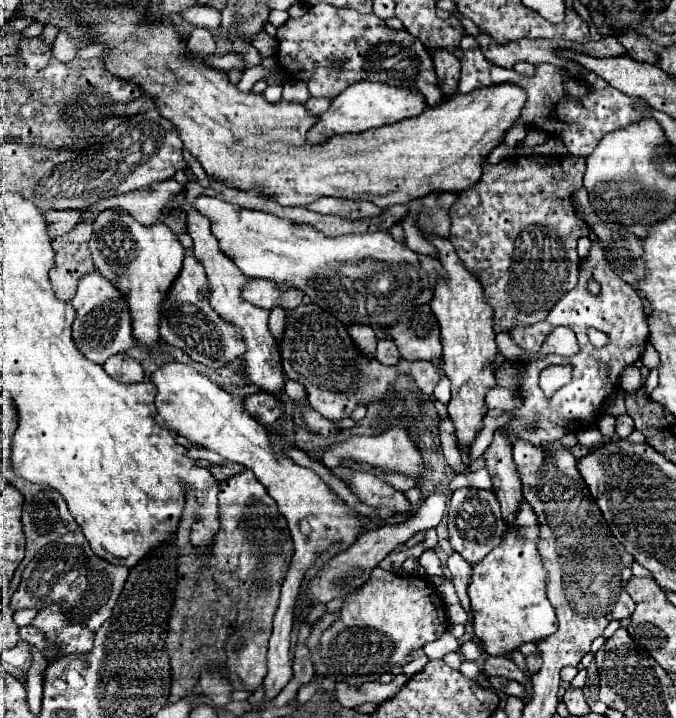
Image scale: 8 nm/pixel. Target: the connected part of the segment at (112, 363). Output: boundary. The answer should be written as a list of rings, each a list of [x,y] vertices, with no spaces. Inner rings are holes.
[[[128,354],[110,356],[104,362],[104,370],[114,380],[120,380],[120,382],[126,382],[126,384],[134,384],[134,382],[142,382],[144,380],[144,370],[142,370],[140,362],[134,360],[132,356],[128,356]]]

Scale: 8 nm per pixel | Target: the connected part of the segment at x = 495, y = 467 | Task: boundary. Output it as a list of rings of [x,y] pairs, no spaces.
[[[494,434],[492,444],[484,452],[486,468],[492,474],[492,488],[496,490],[498,502],[502,506],[502,516],[508,524],[514,522],[514,514],[518,510],[522,498],[522,486],[516,472],[516,464],[512,462],[512,446],[502,434]]]

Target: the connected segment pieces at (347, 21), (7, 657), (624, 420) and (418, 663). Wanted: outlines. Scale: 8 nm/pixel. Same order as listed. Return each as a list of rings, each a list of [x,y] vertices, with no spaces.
[[[316,4],[304,16],[290,18],[276,32],[276,60],[288,80],[300,80],[314,98],[336,98],[354,82],[370,80],[402,90],[416,90],[428,106],[444,100],[430,50],[406,30],[392,30],[376,14]]]
[[[20,640],[14,648],[8,648],[8,650],[4,652],[2,660],[4,660],[6,664],[12,664],[12,666],[24,666],[24,664],[28,664],[28,662],[32,660],[32,648],[30,648],[28,642]]]
[[[628,414],[616,418],[616,434],[618,434],[618,438],[626,438],[632,430],[634,430],[634,422],[630,420]]]
[[[418,656],[418,658],[412,658],[410,662],[406,662],[404,666],[402,666],[402,672],[406,674],[406,676],[414,676],[414,674],[418,674],[422,668],[424,668],[424,664],[428,662],[428,656]]]

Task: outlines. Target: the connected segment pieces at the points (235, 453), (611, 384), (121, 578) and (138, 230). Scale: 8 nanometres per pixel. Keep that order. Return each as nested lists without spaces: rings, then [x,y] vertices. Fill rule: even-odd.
[[[184,362],[162,364],[152,374],[150,380],[158,388],[158,396],[154,400],[158,420],[166,422],[170,430],[176,430],[194,444],[200,444],[202,448],[214,450],[226,460],[250,468],[254,476],[268,488],[268,494],[276,500],[278,510],[288,520],[288,528],[296,552],[292,556],[292,566],[288,570],[288,576],[282,584],[278,610],[274,614],[274,630],[268,648],[268,674],[264,678],[266,698],[274,698],[292,678],[292,660],[288,650],[290,650],[290,634],[294,622],[294,602],[304,572],[314,564],[314,554],[318,550],[330,550],[336,542],[348,548],[362,532],[362,524],[358,522],[354,512],[346,510],[346,506],[336,500],[336,494],[324,484],[324,480],[314,470],[302,468],[294,464],[290,458],[278,456],[272,450],[266,428],[258,424],[252,416],[246,416],[240,396],[230,396],[218,384],[210,382],[204,374],[196,372],[192,364],[184,364]]]
[[[600,240],[592,242],[590,254],[580,260],[580,276],[578,276],[578,284],[576,288],[572,288],[566,296],[562,296],[562,300],[558,300],[558,304],[554,304],[554,308],[548,312],[546,320],[538,322],[538,324],[530,324],[530,326],[514,326],[510,330],[512,340],[528,354],[538,356],[534,360],[528,362],[518,362],[520,366],[520,388],[518,388],[518,396],[522,400],[522,406],[512,410],[510,422],[508,422],[508,430],[516,436],[522,438],[534,446],[550,446],[552,442],[560,440],[566,434],[572,434],[576,430],[568,428],[568,424],[576,424],[580,426],[588,426],[598,422],[598,418],[604,414],[602,406],[604,400],[612,394],[612,390],[618,388],[620,384],[620,374],[624,368],[634,366],[646,348],[648,342],[648,324],[646,324],[646,314],[644,314],[644,300],[638,296],[638,292],[632,288],[632,284],[624,282],[618,272],[610,266],[610,262],[604,256],[604,246]],[[596,280],[600,284],[600,294],[590,294],[588,292],[588,282]],[[556,326],[568,326],[574,330],[576,338],[578,338],[578,354],[564,358],[564,356],[540,356],[540,348],[544,338],[550,334],[552,328]],[[588,328],[596,328],[600,332],[604,332],[610,342],[608,346],[596,348],[592,346],[592,342],[588,340]],[[550,364],[570,364],[572,366],[572,380],[570,384],[562,386],[560,390],[554,392],[554,396],[546,396],[542,392],[542,388],[538,386],[538,374],[542,372],[542,368],[550,366]],[[526,422],[536,422],[536,432],[528,434],[526,432]]]
[[[68,532],[52,546],[42,548],[38,556],[26,566],[20,586],[10,598],[10,606],[16,612],[24,608],[42,610],[50,604],[60,604],[64,616],[72,624],[82,624],[96,632],[96,628],[102,626],[106,618],[110,618],[126,578],[126,566],[116,566],[96,556],[82,532]]]
[[[106,210],[100,212],[94,220],[94,232],[90,238],[90,252],[94,266],[110,278],[118,290],[122,290],[128,296],[128,306],[132,312],[134,322],[134,338],[140,344],[154,346],[158,336],[158,314],[160,314],[160,302],[166,294],[166,288],[174,282],[174,276],[178,276],[184,260],[184,248],[178,242],[176,234],[162,222],[158,224],[138,224],[128,212],[114,212]]]

